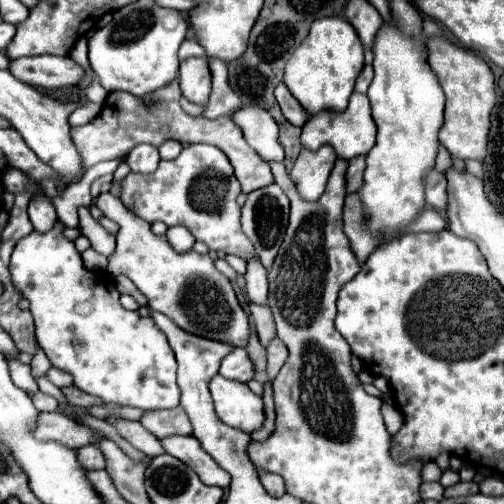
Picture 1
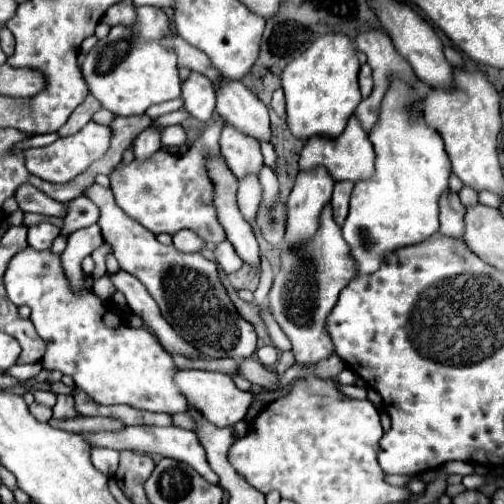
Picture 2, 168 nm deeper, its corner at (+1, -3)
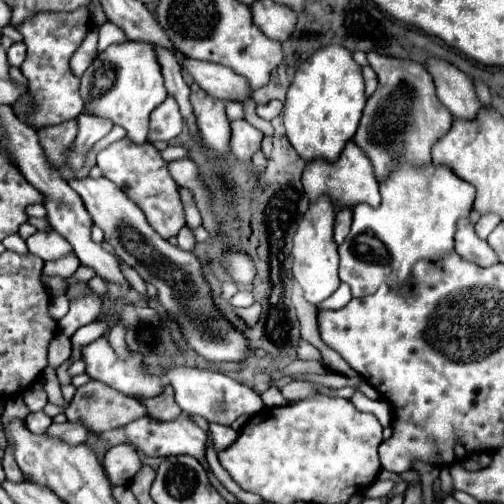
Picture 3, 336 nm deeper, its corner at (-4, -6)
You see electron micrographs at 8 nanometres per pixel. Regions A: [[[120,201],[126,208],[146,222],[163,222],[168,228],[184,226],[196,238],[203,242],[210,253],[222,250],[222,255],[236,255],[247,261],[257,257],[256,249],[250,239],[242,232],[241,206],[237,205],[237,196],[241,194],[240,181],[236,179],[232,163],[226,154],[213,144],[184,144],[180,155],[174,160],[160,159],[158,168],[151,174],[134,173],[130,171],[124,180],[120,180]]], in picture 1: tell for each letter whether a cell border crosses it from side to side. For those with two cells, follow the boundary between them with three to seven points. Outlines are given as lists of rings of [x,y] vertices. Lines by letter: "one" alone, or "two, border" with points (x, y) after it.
A: one

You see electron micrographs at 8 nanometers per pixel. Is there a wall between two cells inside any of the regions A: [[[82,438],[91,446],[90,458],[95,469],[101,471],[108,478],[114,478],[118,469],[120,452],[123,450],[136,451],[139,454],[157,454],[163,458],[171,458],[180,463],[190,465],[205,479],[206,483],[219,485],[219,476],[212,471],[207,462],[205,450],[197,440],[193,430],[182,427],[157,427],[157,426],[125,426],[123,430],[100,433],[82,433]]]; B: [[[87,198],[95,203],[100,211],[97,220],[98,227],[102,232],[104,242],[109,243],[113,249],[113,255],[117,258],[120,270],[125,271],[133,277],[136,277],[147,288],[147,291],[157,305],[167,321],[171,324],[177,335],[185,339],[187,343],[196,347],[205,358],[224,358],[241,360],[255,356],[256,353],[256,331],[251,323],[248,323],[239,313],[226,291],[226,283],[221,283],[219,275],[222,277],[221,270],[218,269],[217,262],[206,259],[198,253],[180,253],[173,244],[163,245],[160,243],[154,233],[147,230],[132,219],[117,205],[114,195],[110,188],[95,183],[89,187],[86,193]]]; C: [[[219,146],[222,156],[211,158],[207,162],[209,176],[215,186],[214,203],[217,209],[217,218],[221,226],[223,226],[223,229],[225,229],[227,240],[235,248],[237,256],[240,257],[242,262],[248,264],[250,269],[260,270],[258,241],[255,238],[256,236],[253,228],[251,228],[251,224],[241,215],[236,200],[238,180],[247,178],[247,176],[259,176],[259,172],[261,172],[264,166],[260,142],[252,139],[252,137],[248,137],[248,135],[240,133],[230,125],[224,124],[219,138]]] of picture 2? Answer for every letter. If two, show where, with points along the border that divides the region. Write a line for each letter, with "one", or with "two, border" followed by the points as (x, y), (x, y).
A: two, border (91, 448), (103, 446), (114, 448), (119, 452)
B: one
C: two, border (221, 156), (226, 167), (237, 180)

